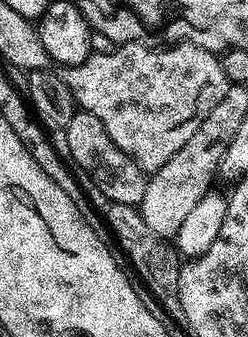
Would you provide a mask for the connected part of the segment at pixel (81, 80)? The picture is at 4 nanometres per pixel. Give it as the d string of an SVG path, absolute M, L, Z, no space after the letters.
M141 41L117 46L116 50L110 53L93 53L89 55L84 63L79 63L73 67L65 67L59 74L62 81L66 81L66 85L71 89L77 108L81 111L94 113L94 117L98 117L98 121L102 121L102 125L106 125L106 133L110 133L110 141L114 141L114 145L122 153L129 155L145 173L151 173L162 169L162 165L166 165L166 161L170 161L170 157L174 157L174 153L178 153L178 149L182 149L182 145L186 145L186 141L190 141L190 137L194 137L194 133L198 133L198 125L202 125L202 121L206 121L210 109L214 109L214 105L218 105L218 101L222 101L227 97L230 76L225 64L223 62L220 64L216 59L219 59L217 52L207 51L193 43L176 41L171 45L149 45L147 42Z

